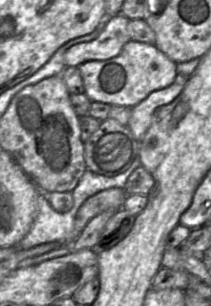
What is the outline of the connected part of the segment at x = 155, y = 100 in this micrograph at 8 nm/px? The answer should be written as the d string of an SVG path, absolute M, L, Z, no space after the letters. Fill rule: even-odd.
M177 73L175 80L171 85L153 91L132 108L132 114L127 127L139 143L151 124L155 110L160 106L171 103L182 92L189 77L190 76Z

